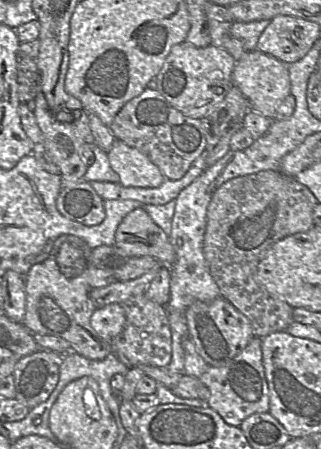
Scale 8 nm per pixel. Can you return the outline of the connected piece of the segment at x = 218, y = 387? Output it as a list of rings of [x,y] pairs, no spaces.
[[[254,337],[228,365],[209,366],[199,379],[208,388],[208,406],[230,426],[239,427],[249,416],[269,411],[269,389],[262,359],[262,340]]]

